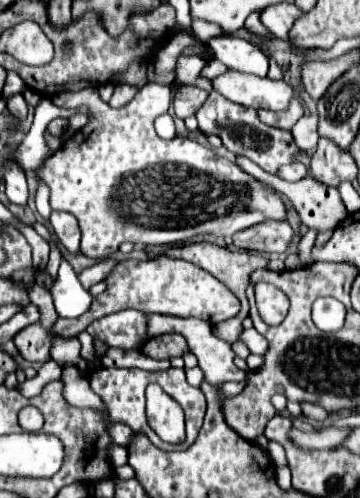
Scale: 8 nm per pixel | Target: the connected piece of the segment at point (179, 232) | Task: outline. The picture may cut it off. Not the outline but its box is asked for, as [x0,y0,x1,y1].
[40,82,288,260]

